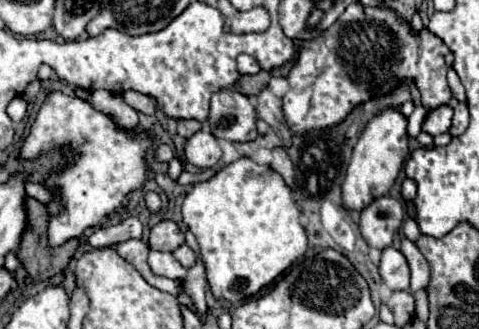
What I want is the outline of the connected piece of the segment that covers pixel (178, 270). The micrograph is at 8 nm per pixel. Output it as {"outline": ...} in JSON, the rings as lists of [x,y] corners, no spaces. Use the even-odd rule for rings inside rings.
{"outline":[[[149,251],[149,267],[153,273],[163,275],[163,277],[173,277],[173,279],[185,279],[185,269],[183,265],[171,255],[163,251]]]}

